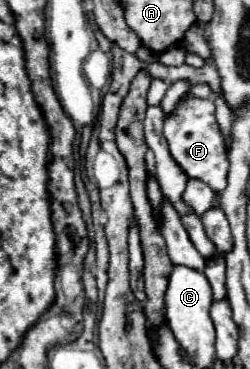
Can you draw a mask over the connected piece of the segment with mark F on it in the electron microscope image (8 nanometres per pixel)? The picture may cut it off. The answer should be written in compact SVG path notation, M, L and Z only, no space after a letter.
M187 97L177 101L175 111L165 117L165 139L169 143L169 153L177 165L185 171L189 179L199 179L207 183L215 193L225 191L227 187L227 143L215 119L215 103L211 99Z

